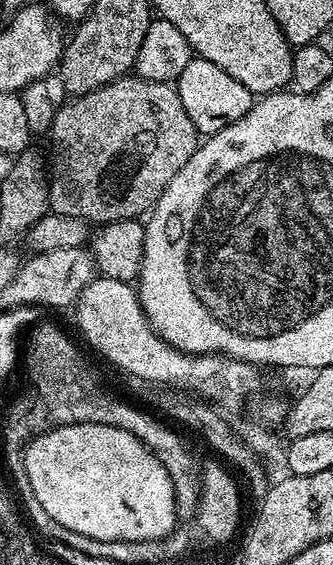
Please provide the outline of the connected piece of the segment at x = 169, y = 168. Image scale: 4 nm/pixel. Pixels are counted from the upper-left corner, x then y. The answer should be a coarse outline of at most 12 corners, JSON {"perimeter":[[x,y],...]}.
{"perimeter":[[127,74],[57,105],[49,211],[145,217],[200,134]]}

